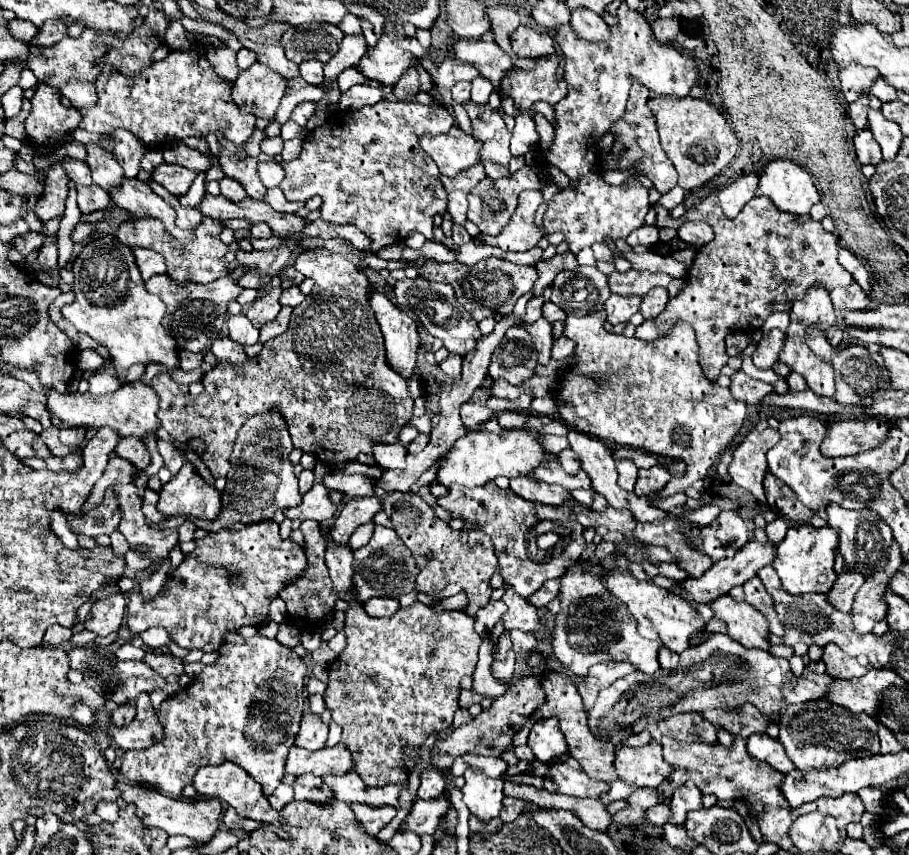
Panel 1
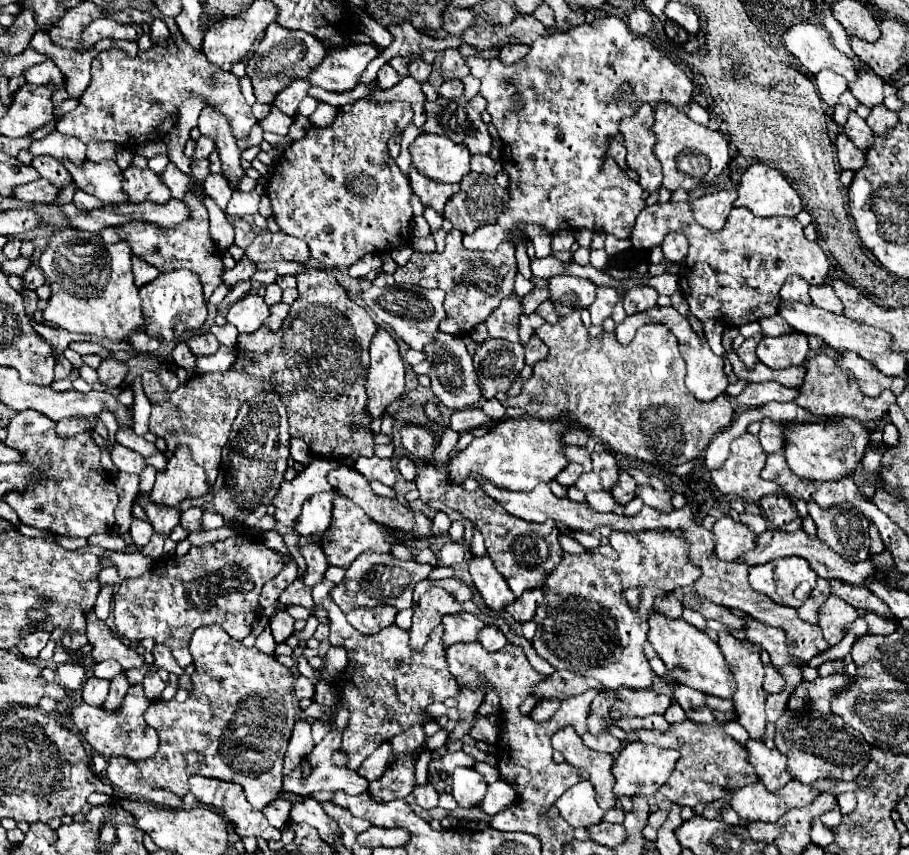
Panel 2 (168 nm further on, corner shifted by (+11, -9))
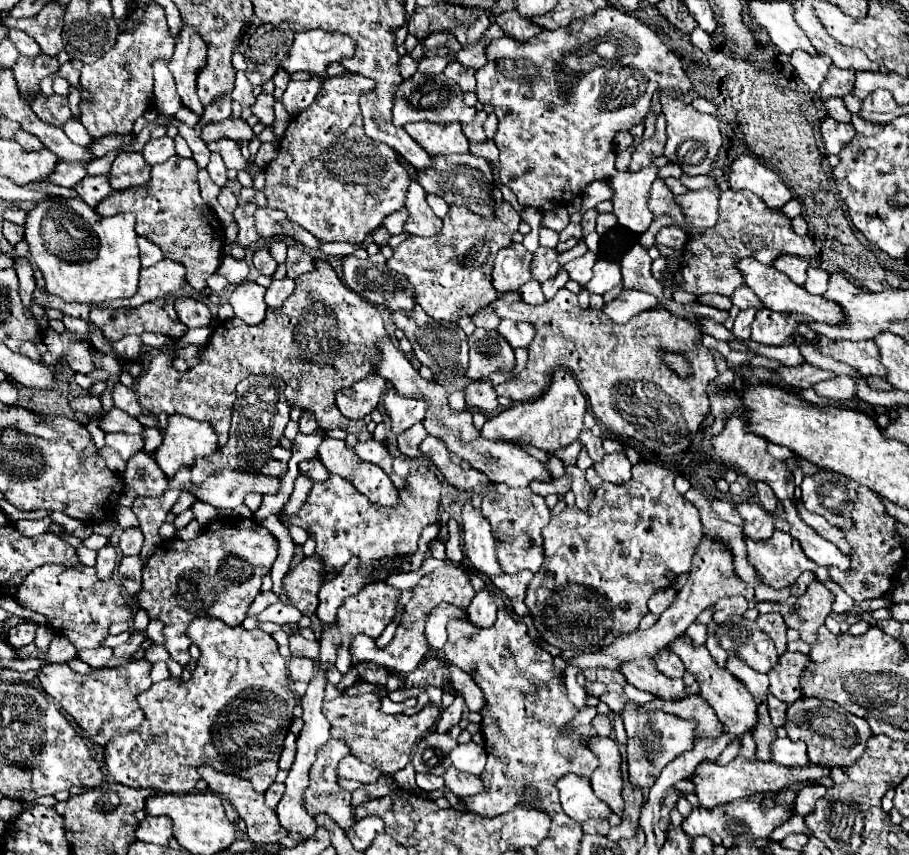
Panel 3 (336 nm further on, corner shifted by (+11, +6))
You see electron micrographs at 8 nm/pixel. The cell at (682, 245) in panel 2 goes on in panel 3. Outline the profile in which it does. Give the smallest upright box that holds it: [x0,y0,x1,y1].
[657,224,687,250]

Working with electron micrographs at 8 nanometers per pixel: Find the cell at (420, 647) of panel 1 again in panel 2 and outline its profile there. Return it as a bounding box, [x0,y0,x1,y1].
[313,579,461,769]

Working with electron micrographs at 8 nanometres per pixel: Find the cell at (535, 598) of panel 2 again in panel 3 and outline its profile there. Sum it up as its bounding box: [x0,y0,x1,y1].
[491,572,533,616]

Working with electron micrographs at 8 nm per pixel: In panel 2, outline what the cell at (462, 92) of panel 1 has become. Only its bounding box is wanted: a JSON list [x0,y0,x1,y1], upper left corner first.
[439,79,463,99]

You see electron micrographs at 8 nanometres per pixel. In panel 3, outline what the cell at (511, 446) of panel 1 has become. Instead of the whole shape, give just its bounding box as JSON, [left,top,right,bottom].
[481,370,587,454]

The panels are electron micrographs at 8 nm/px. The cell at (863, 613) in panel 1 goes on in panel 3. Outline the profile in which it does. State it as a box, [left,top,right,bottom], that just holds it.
[775,582,835,646]

